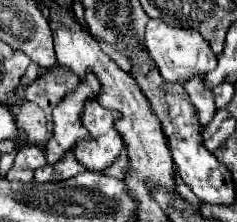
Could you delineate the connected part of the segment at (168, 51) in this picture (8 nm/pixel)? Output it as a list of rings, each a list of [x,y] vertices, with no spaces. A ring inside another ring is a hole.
[[[149,20],[147,22],[145,46],[147,46],[151,58],[155,60],[163,80],[167,80],[167,82],[183,84],[185,80],[189,80],[193,76],[201,76],[203,72],[217,68],[217,56],[211,50],[209,42],[199,32],[185,30],[185,28],[173,28],[161,20]]]

